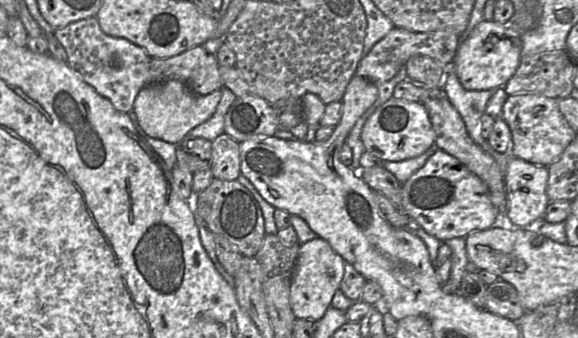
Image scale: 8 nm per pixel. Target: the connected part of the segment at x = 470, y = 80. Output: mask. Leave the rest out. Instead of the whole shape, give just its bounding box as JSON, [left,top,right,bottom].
[446,20,521,90]

